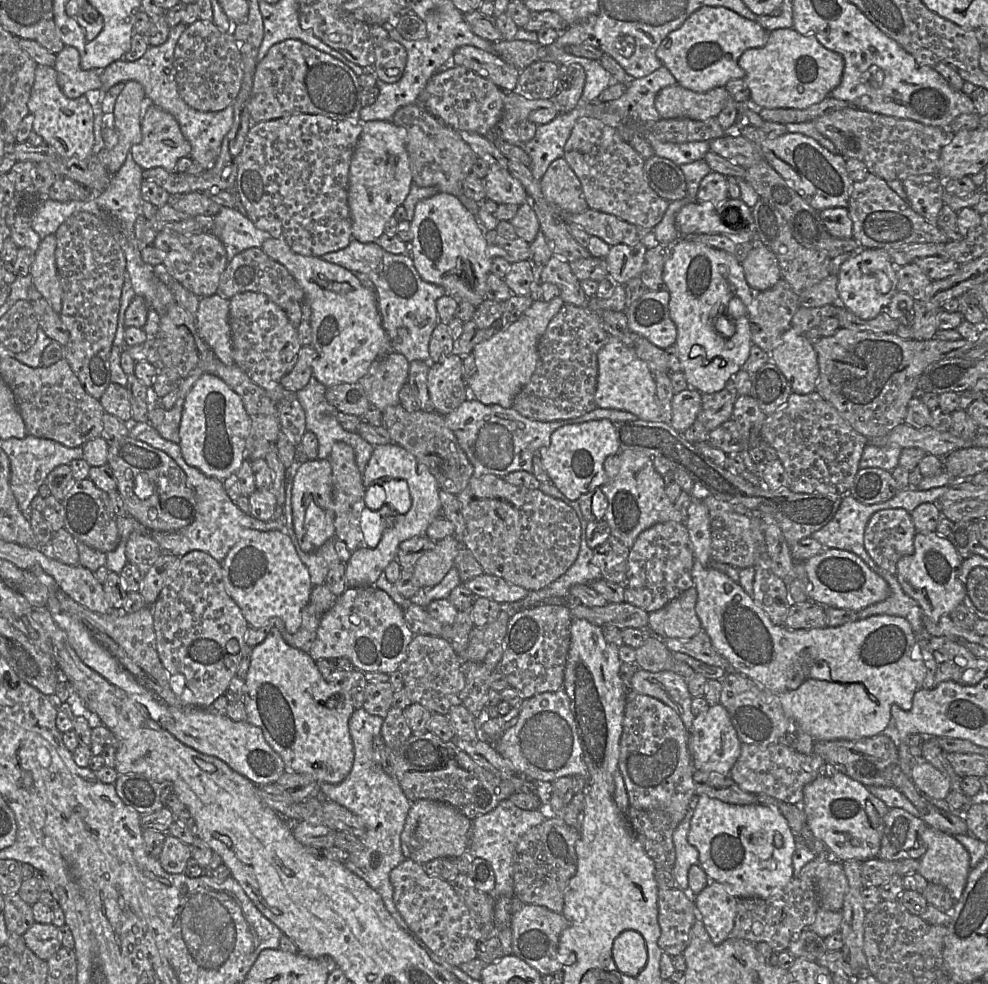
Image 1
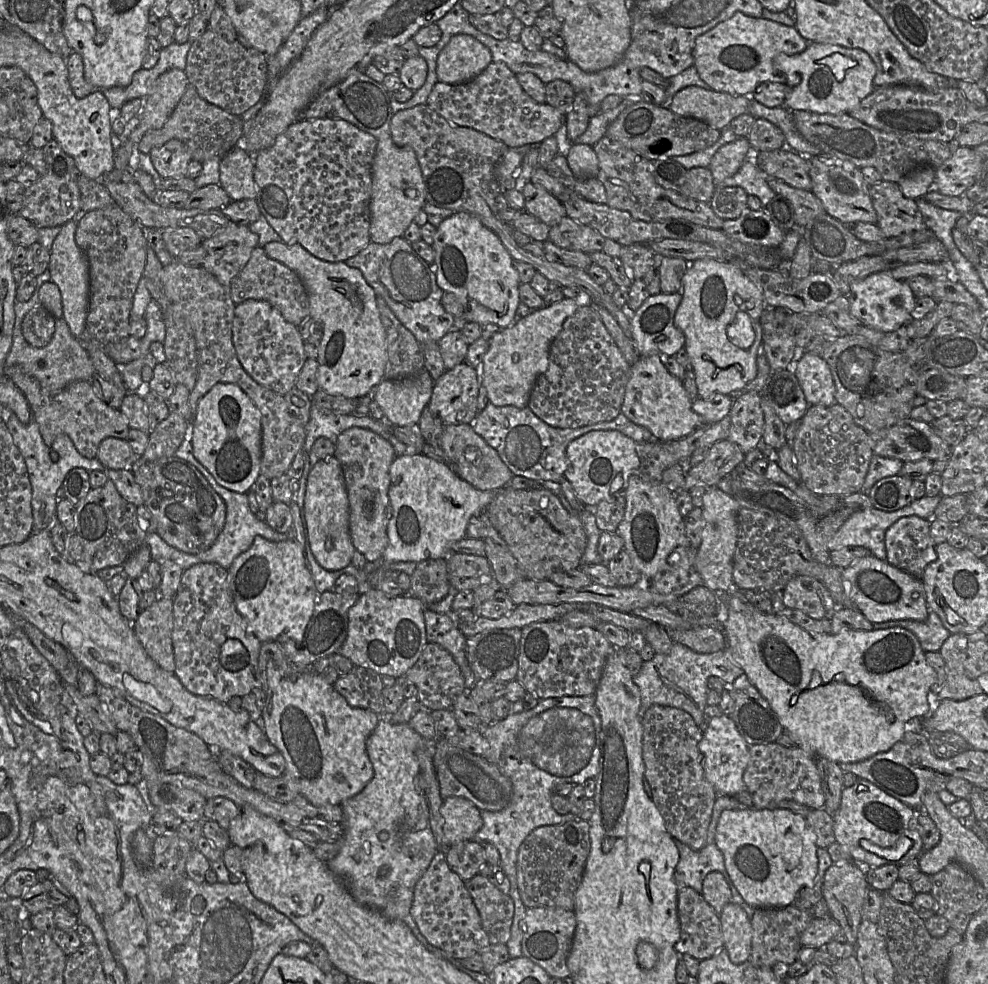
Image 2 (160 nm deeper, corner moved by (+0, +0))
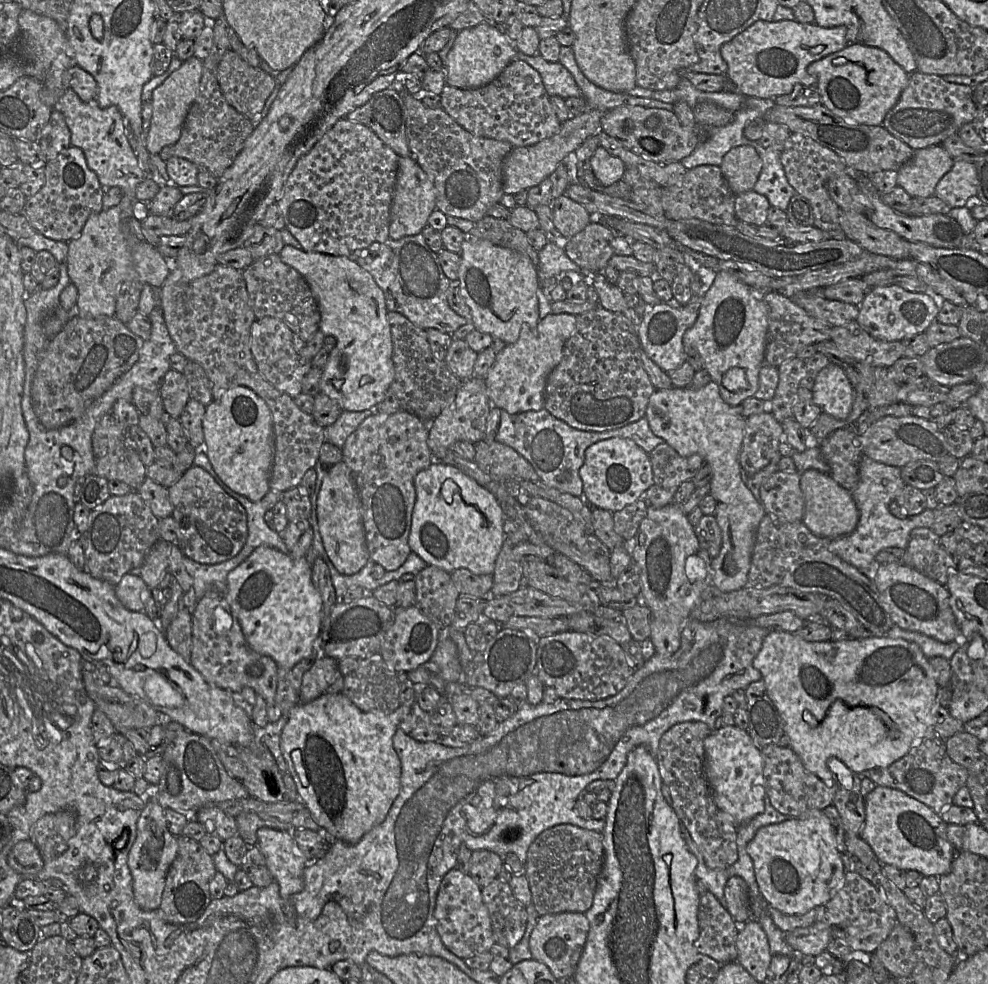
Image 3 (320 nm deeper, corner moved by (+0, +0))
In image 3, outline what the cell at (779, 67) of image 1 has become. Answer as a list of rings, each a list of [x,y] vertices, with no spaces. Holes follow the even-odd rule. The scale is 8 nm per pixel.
[[[848,44],[841,51],[811,63],[807,72],[817,79],[820,105],[848,122],[871,126],[882,126],[885,116],[907,87],[910,76],[887,52],[862,44]]]

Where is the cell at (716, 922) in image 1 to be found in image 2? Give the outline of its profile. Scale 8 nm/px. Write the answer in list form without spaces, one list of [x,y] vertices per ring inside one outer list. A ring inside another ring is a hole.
[[[730,902],[719,913],[724,948],[731,962],[741,964],[751,957],[752,926],[747,912],[738,904]]]

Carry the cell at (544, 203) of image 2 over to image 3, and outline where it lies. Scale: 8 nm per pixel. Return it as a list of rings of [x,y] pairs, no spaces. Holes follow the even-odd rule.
[[[566,195],[553,199],[550,207],[555,228],[567,239],[581,232],[594,221],[594,217],[581,204]]]

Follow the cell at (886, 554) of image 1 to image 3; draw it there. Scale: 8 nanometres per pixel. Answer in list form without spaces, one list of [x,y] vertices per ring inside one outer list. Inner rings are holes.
[[[916,528],[911,532],[908,546],[905,548],[904,565],[945,586],[948,578],[956,573],[957,561],[955,556],[942,547],[940,537],[932,529]]]

